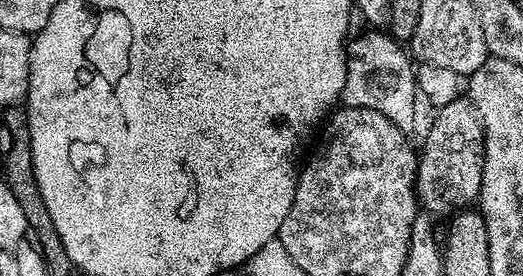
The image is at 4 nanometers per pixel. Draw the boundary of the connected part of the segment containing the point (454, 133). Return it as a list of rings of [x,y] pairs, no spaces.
[[[467,98],[449,102],[434,115],[435,121],[428,126],[423,140],[423,152],[421,148],[417,156],[415,190],[418,203],[423,203],[432,217],[447,218],[478,201],[483,173],[483,123]]]

